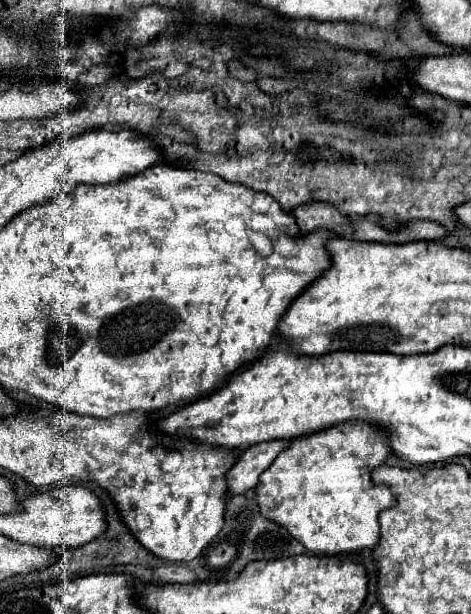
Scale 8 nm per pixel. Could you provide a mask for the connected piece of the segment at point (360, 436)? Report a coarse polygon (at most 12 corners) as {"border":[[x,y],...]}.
{"border":[[363,421],[295,437],[255,501],[307,551],[379,541],[389,455]]}

